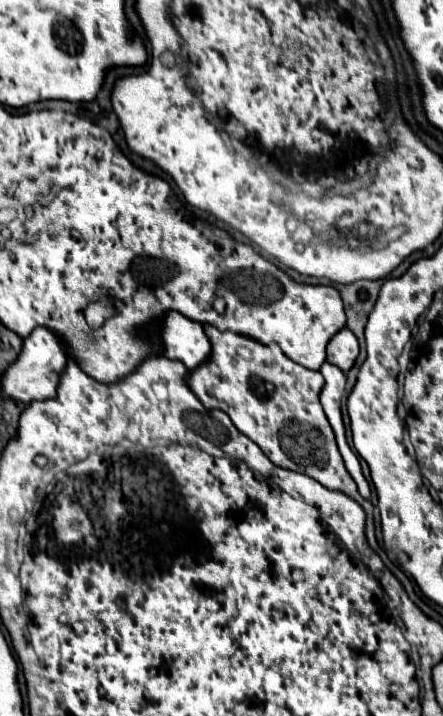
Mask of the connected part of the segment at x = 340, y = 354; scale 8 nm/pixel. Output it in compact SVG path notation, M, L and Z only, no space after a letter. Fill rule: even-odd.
M349 328L339 330L335 338L331 338L331 342L327 344L327 362L339 366L343 372L347 372L355 364L357 356L359 356L359 344Z

